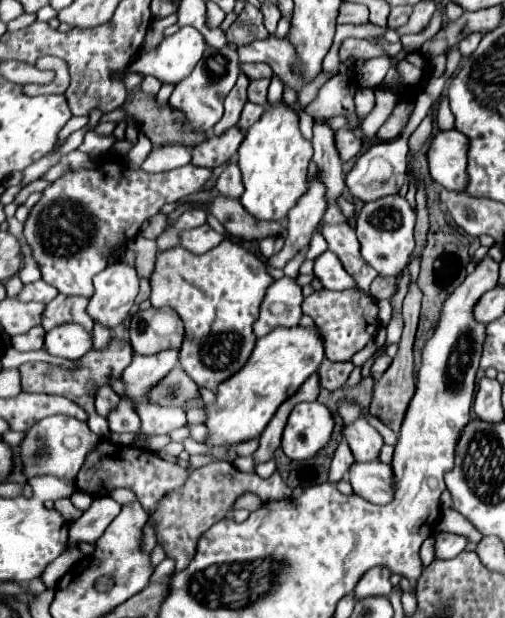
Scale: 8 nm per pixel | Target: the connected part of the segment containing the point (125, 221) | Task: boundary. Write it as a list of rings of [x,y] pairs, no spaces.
[[[109,154],[101,156],[97,168],[67,170],[43,190],[41,200],[31,208],[23,228],[23,236],[43,280],[63,294],[91,298],[93,276],[107,268],[107,254],[117,244],[133,240],[143,222],[155,216],[163,204],[183,200],[201,190],[209,176],[211,170],[191,164],[161,174],[149,174],[131,170],[124,163],[120,165],[120,161]]]

